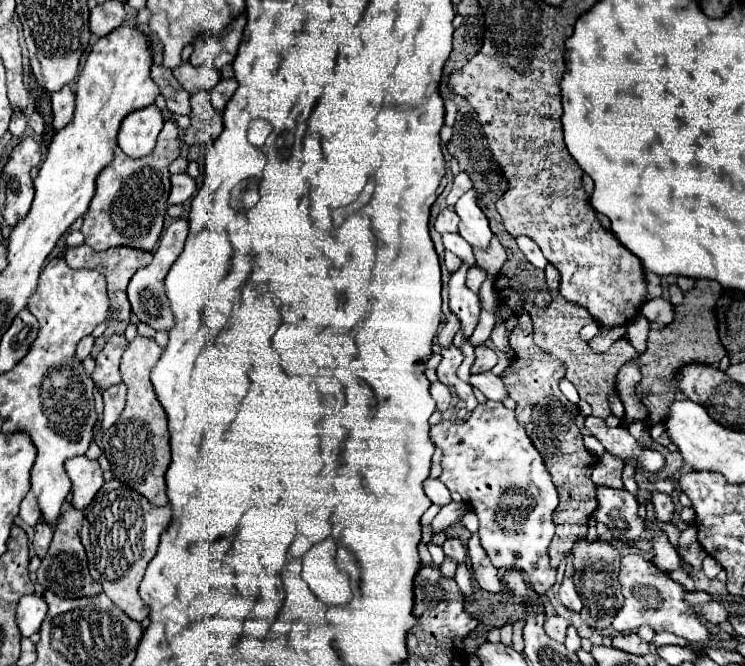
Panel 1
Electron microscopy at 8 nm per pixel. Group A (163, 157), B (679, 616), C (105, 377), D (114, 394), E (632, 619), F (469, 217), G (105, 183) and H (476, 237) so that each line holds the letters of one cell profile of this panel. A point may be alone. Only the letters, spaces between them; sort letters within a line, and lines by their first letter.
A G
B E
C
D
F H

